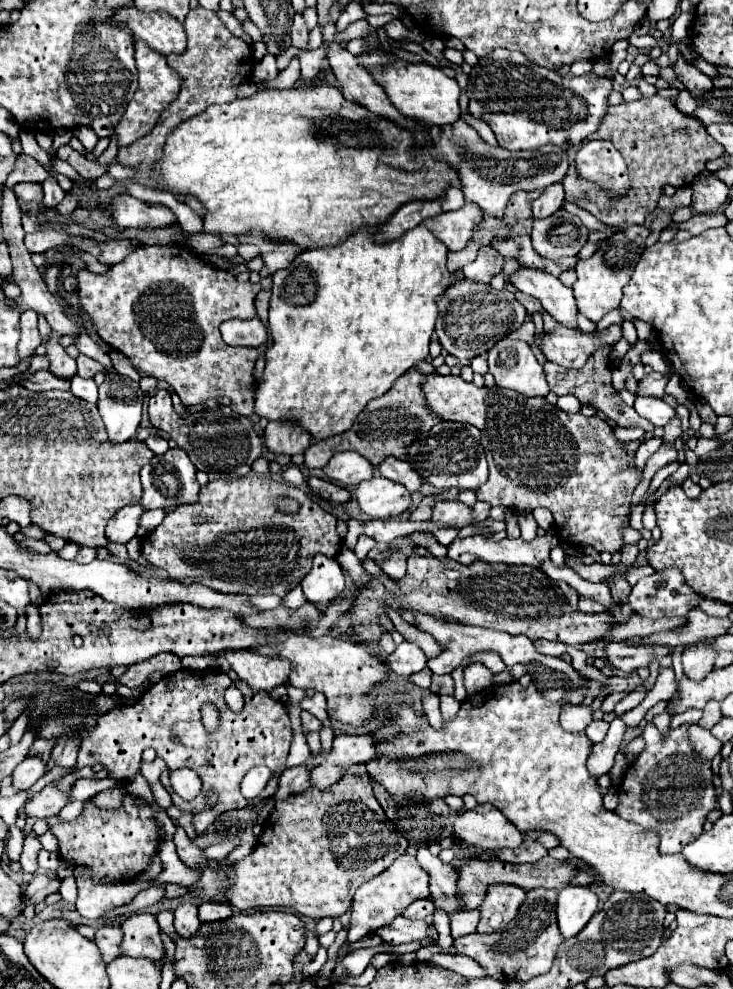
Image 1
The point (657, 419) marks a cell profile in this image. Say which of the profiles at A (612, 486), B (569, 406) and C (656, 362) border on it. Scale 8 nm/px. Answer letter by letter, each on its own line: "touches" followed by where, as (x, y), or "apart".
A: apart
B: apart
C: apart

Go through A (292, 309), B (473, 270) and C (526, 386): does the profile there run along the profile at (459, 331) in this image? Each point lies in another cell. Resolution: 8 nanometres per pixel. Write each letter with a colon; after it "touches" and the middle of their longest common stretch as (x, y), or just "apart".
A: touches (438, 307)
B: touches (473, 280)
C: touches (495, 344)

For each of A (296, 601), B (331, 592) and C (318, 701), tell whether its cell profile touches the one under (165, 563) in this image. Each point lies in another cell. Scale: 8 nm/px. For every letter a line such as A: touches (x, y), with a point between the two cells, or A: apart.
A: touches (290, 590)
B: touches (312, 563)
C: apart

